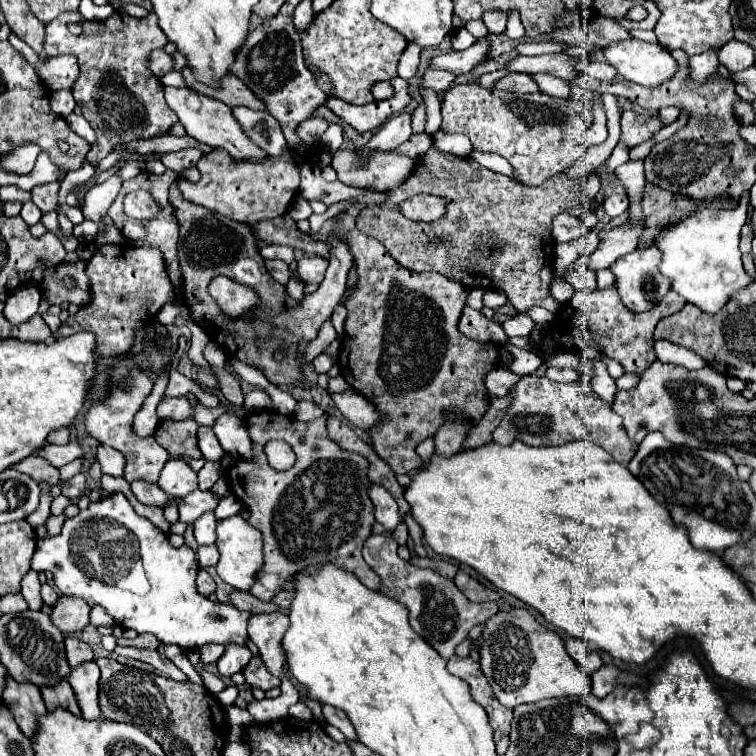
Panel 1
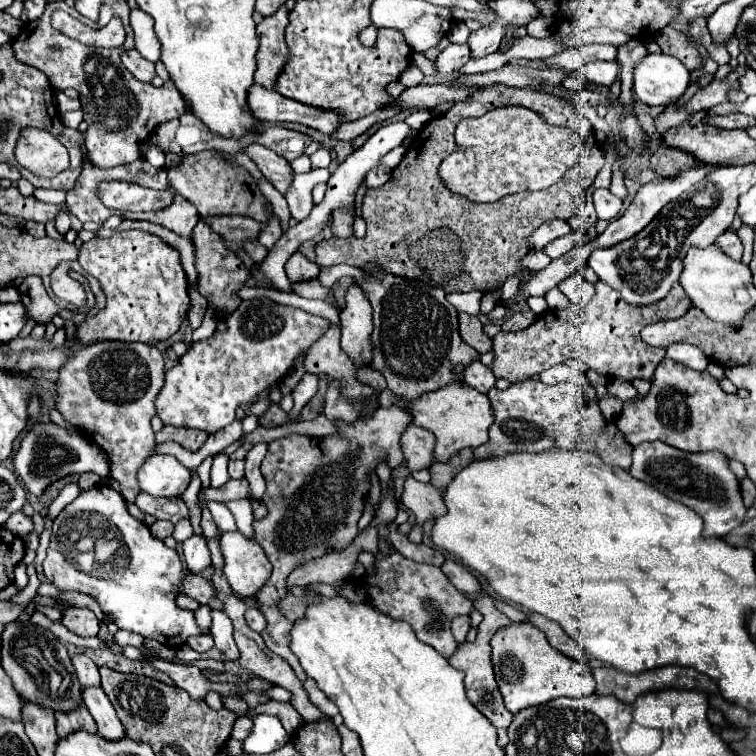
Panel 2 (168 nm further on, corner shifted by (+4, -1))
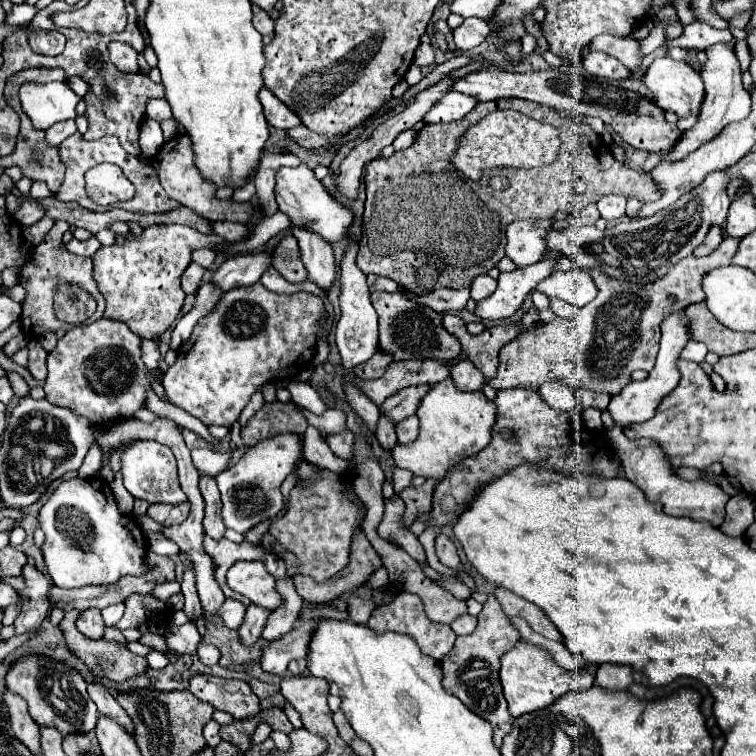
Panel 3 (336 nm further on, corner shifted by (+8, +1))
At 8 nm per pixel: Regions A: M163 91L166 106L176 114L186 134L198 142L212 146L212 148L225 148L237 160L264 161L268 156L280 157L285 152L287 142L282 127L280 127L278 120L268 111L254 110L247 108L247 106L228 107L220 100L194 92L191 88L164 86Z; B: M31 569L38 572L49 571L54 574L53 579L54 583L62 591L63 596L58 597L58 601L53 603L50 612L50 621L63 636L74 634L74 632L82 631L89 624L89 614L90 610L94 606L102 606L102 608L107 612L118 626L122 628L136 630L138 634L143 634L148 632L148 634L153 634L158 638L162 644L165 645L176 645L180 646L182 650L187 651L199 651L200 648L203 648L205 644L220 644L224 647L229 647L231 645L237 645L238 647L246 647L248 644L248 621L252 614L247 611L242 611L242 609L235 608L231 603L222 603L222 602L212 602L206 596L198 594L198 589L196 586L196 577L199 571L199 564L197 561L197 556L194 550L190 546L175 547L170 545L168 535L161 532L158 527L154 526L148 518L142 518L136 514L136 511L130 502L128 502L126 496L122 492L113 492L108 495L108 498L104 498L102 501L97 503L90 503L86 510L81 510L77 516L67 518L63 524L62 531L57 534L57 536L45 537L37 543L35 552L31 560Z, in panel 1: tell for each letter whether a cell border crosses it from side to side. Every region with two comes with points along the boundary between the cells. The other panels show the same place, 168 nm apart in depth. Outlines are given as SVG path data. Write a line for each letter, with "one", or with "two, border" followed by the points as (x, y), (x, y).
A: two, border (231, 107), (230, 110), (233, 118), (240, 129), (267, 156)
B: two, border (63, 595), (81, 598), (90, 609)

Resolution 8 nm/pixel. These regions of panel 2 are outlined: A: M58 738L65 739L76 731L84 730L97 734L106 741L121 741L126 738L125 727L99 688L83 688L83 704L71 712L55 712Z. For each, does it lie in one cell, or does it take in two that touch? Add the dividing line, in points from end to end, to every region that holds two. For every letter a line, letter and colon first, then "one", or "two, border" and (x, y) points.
A: two, border (83, 703), (96, 725), (97, 733)

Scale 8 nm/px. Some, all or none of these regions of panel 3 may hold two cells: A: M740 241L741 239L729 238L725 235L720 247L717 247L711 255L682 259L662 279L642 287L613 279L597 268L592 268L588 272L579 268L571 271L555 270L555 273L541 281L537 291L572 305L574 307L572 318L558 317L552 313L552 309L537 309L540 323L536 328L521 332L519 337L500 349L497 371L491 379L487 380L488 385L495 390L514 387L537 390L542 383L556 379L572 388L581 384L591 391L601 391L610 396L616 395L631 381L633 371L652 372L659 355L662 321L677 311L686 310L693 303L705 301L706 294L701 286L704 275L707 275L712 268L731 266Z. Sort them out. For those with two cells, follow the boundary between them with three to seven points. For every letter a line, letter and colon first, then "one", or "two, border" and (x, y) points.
A: two, border (589, 271), (589, 275), (597, 289), (597, 294), (584, 306), (574, 309)

